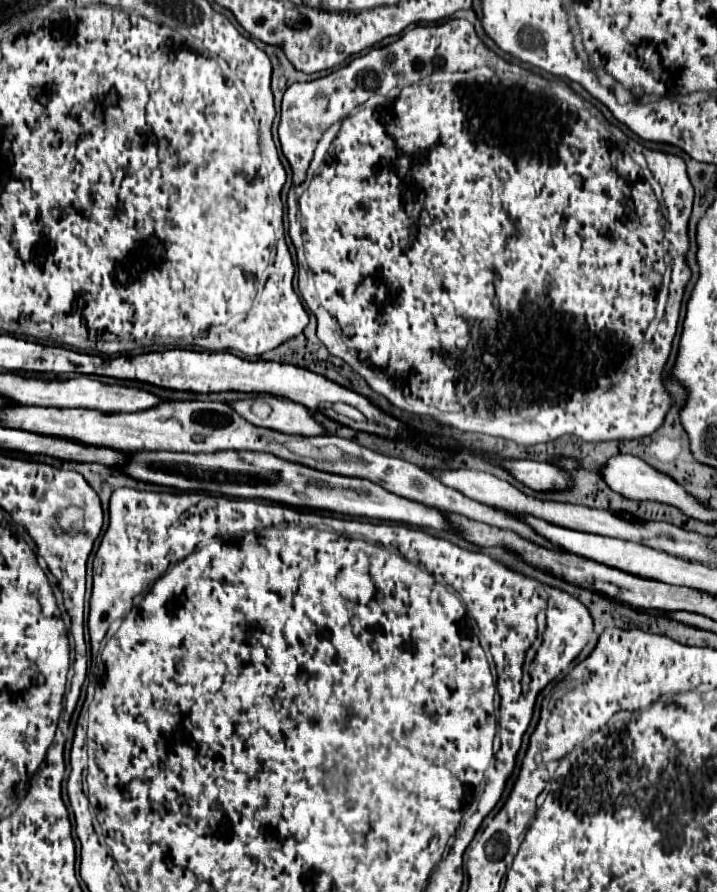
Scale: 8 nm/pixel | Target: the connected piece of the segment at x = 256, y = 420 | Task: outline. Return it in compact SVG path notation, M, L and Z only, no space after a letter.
M270 398L270 408L272 412L266 418L260 418L254 414L252 410L254 402L252 400L240 400L240 402L232 402L232 408L248 422L252 422L254 426L262 426L262 428L270 428L270 430L280 430L284 434L296 434L296 436L316 436L316 434L328 434L328 430L318 424L312 416L312 412L308 408L304 408L302 404L296 404L292 400L284 400L284 398Z

